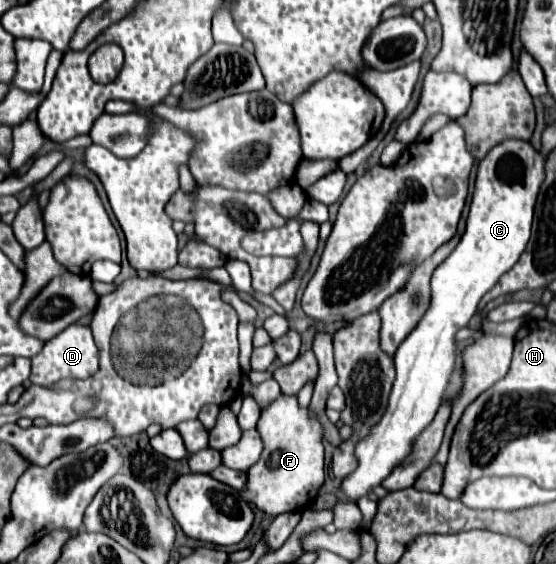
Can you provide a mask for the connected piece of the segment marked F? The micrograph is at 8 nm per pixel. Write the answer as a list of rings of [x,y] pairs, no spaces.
[[[280,393],[262,409],[256,429],[264,441],[264,455],[256,467],[248,469],[248,491],[252,493],[252,503],[270,517],[306,509],[324,485],[322,423],[312,417],[308,407],[300,407],[296,395]]]

